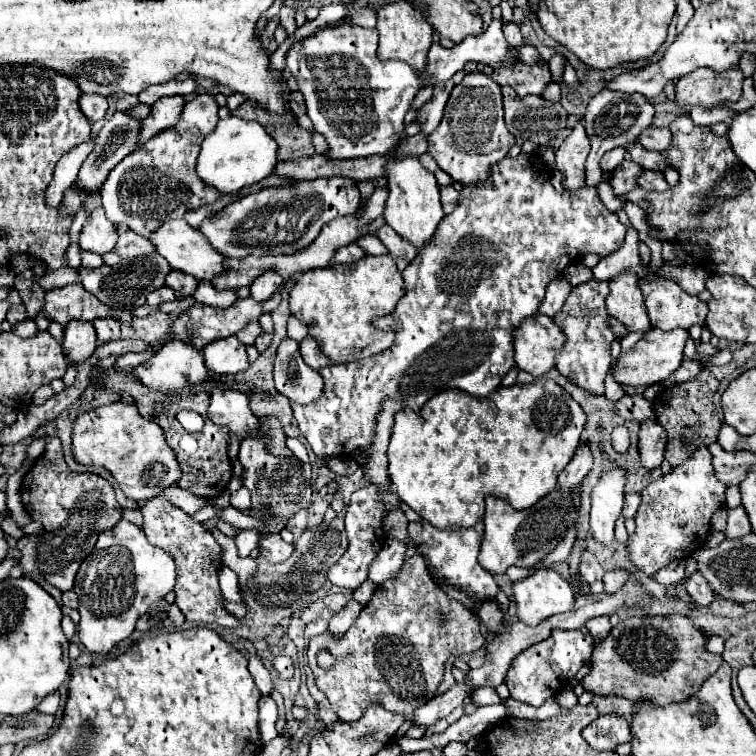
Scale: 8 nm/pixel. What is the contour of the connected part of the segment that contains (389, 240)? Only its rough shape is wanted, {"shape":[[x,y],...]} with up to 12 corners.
{"shape":[[388,225],[376,237],[388,247],[394,259],[412,261],[418,253]]}

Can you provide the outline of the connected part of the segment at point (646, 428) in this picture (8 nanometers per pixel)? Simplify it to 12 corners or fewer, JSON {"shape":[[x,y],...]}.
{"shape":[[654,419],[642,421],[638,451],[642,467],[660,467],[666,431]]}

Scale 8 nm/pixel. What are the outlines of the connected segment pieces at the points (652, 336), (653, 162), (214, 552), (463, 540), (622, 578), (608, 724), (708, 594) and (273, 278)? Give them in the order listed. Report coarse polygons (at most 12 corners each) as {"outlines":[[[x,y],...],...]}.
{"outlines":[[[652,327],[616,359],[614,381],[648,387],[672,375],[688,331]],[[638,143],[626,145],[634,163],[650,171],[666,169],[662,153],[646,151]],[[162,497],[144,533],[176,563],[186,621],[236,627],[220,605],[216,539]],[[484,523],[408,525],[434,579],[476,603],[498,593],[478,563]],[[623,569],[604,574],[604,592],[614,594],[629,578]],[[598,717],[582,729],[592,749],[614,751],[630,741],[622,717]],[[698,571],[686,581],[698,605],[716,599],[714,589]],[[266,271],[252,281],[254,299],[270,299],[282,285],[282,275]]]}

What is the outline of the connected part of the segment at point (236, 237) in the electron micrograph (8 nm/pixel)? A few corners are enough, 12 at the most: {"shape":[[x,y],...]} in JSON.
{"shape":[[354,179],[250,193],[198,229],[224,257],[290,255],[352,215]]}

